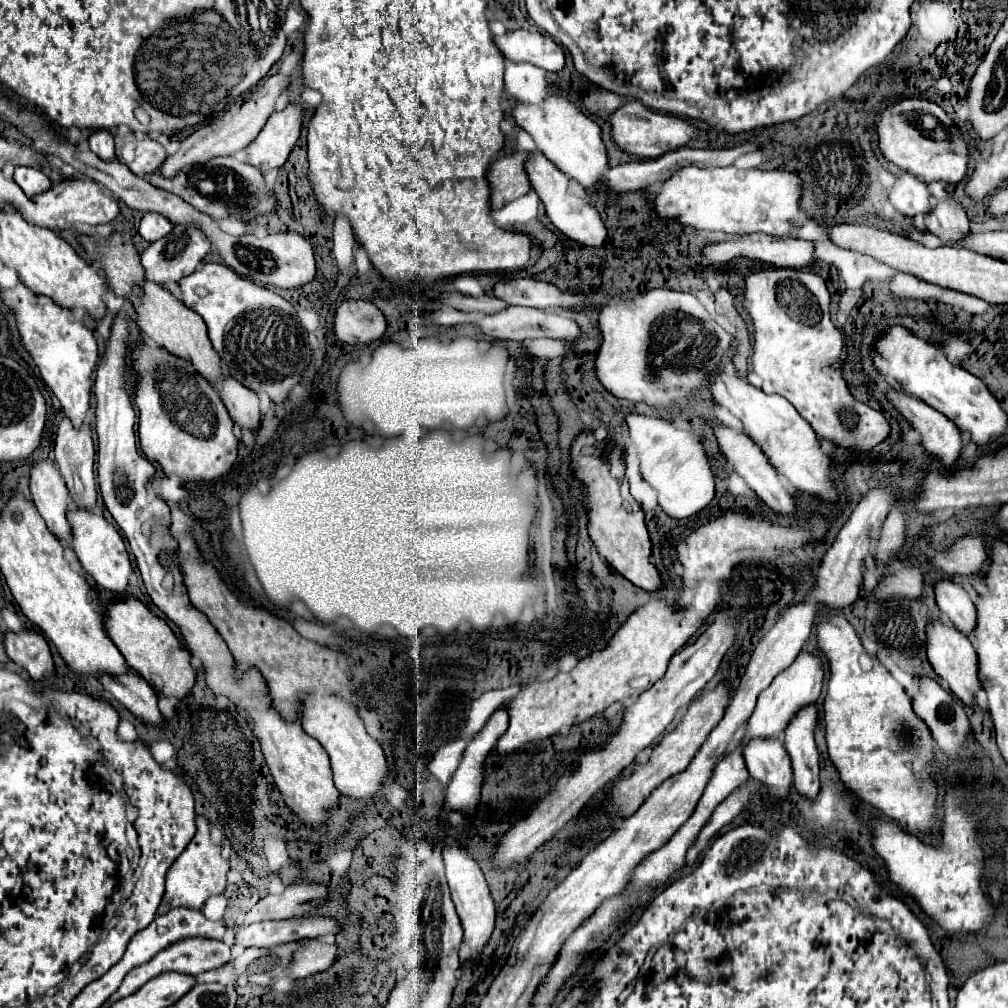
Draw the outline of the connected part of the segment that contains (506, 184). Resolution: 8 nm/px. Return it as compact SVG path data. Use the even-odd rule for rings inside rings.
M515 152L491 164L489 184L493 186L493 194L491 194L493 210L503 208L507 202L525 196L531 190L529 176L525 172L527 160L529 160L529 152Z

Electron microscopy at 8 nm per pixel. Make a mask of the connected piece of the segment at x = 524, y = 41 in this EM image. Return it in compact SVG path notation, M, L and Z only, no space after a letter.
M515 30L505 36L495 36L495 42L503 56L513 62L529 62L547 72L559 72L565 66L563 48L541 32Z

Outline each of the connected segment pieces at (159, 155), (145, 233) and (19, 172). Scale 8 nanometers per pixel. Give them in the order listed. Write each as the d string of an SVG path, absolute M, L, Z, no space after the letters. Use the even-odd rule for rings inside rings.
M131 134L125 142L131 142L135 148L135 158L127 162L127 168L139 178L147 178L149 174L153 174L153 170L157 170L167 158L165 148L157 140L149 140L149 138L139 140Z
M147 212L147 214L141 218L139 234L141 234L147 242L161 240L161 238L167 236L171 230L173 230L173 224L171 224L167 218L163 218L161 214L157 214L157 212Z
M25 166L15 168L13 178L15 178L15 182L23 188L23 192L25 192L27 196L35 196L35 194L39 194L39 192L45 192L45 190L49 190L51 184L53 184L51 178L49 178L45 172L41 172L39 168L25 168Z

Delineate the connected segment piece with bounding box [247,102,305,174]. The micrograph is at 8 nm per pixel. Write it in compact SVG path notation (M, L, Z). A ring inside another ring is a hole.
M287 104L275 112L263 126L259 136L249 144L249 164L257 166L263 174L271 168L283 166L289 152L295 148L303 128L305 108L301 104Z

